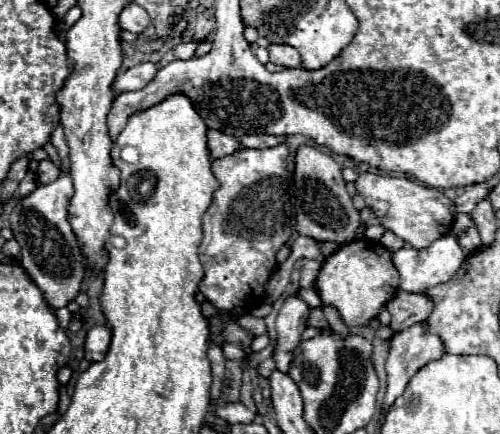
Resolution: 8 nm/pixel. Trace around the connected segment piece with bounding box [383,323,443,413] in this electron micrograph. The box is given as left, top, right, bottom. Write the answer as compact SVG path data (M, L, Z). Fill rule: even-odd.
M417 323L391 339L387 357L387 393L383 413L405 391L409 379L429 361L443 355L443 345L437 335L425 333L425 323Z

